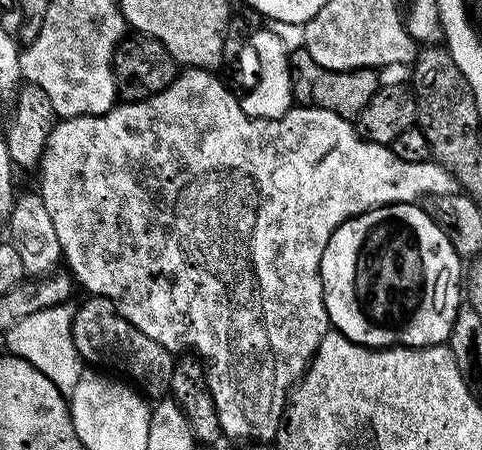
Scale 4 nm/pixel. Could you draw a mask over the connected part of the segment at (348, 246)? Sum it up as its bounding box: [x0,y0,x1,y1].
[320,203,464,349]

